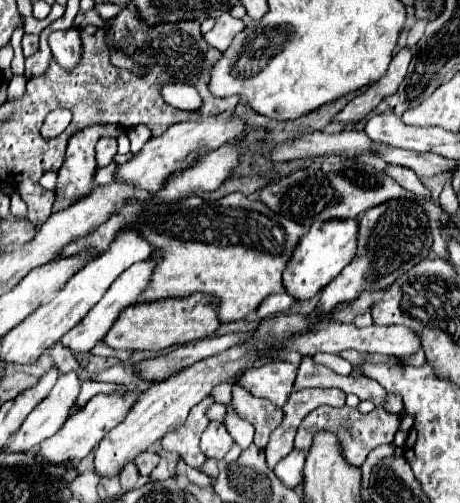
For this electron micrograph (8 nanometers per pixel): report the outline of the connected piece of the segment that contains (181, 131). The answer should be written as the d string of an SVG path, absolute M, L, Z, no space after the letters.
M213 117L213 119L197 119L197 121L185 121L185 123L177 123L173 127L169 127L163 135L159 137L151 137L141 151L133 153L133 157L123 163L117 165L115 169L115 181L119 183L131 183L135 189L145 191L145 193L157 193L163 189L163 183L179 171L189 169L197 155L201 153L201 149L213 151L219 149L221 145L229 143L233 137L237 137L241 131L245 129L245 125L239 119L223 119L223 117Z

